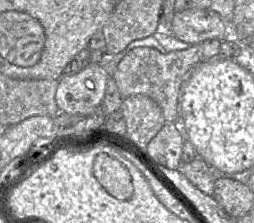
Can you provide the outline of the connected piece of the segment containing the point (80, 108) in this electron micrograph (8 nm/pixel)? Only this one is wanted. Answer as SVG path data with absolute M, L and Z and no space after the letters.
M91 64L76 74L63 75L58 81L55 94L59 112L91 113L98 109L109 77Z

